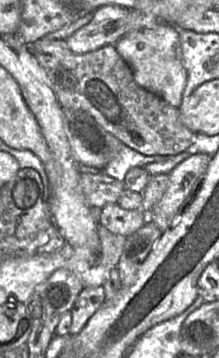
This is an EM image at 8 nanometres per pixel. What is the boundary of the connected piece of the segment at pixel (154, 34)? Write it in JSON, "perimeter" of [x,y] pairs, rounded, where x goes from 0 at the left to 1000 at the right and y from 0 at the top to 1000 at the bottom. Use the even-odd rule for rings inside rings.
{"perimeter":[[[726,70],[553,103],[525,134],[603,193],[621,232],[653,249],[735,271],[781,296],[813,302],[854,229],[854,198],[831,176],[817,81],[795,70]]]}

